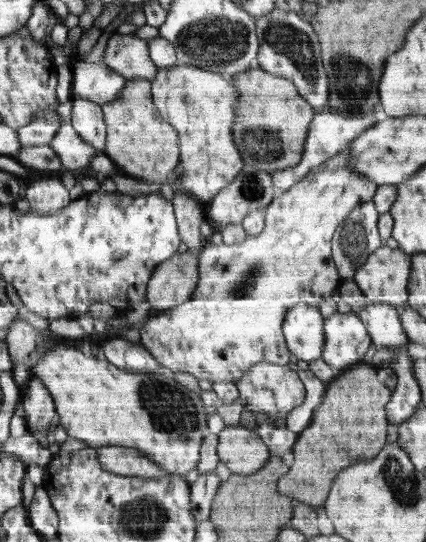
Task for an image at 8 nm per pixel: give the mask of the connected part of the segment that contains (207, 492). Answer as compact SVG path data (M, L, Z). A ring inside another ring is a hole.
M214 470L201 474L191 484L192 505L199 524L212 519L212 505L221 484L222 481Z

